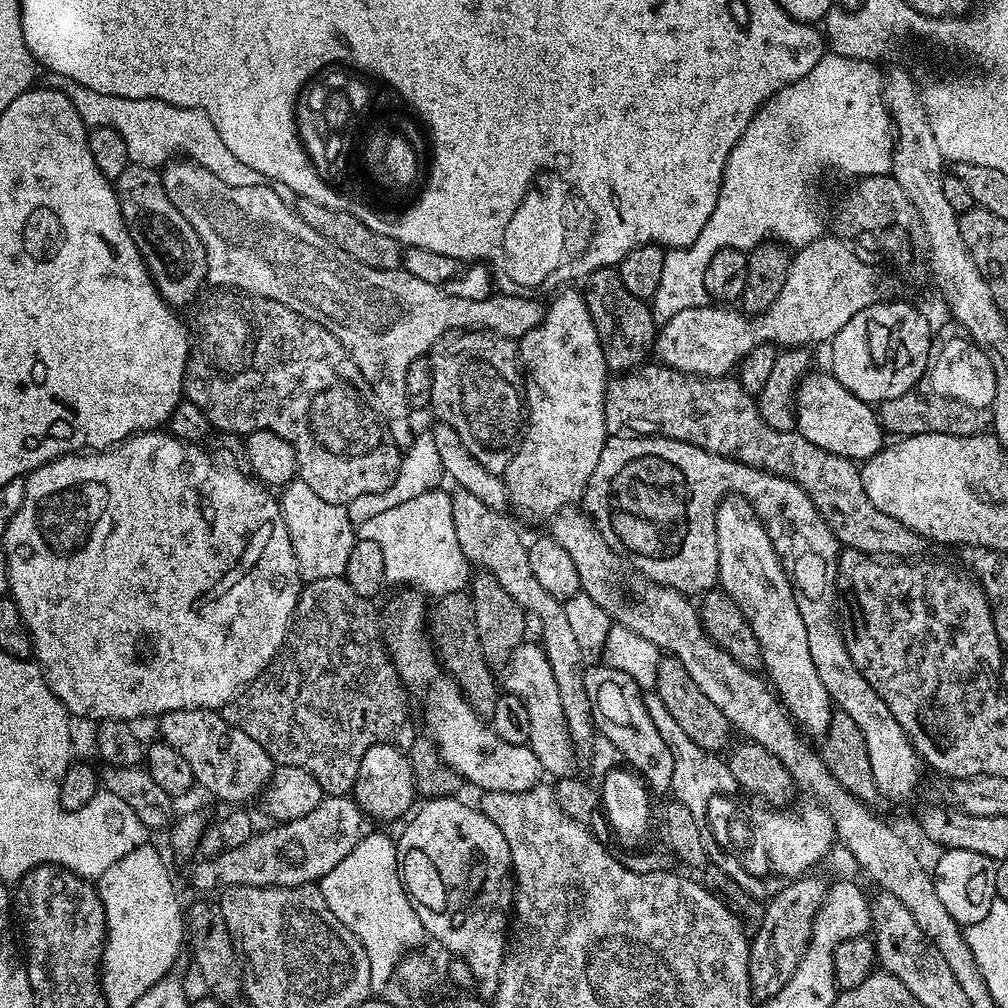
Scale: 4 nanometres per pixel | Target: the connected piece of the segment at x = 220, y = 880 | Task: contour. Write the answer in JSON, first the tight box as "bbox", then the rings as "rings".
{"bbox":[192,795,373,889],"rings":[[[351,795],[325,796],[310,814],[302,818],[277,823],[276,828],[257,831],[242,846],[225,848],[211,858],[197,859],[192,868],[192,884],[196,888],[226,889],[234,886],[258,886],[259,888],[293,888],[303,884],[316,884],[362,838],[373,831],[373,821],[356,804]]]}

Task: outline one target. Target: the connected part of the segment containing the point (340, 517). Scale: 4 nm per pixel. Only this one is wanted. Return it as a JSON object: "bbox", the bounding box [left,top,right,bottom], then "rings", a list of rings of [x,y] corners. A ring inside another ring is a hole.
{"bbox":[280,478,358,581],"rings":[[[299,478],[285,485],[283,492],[280,496],[283,520],[290,534],[301,577],[310,581],[343,576],[350,560],[350,553],[358,539],[355,525],[350,522],[347,507],[323,501]]]}

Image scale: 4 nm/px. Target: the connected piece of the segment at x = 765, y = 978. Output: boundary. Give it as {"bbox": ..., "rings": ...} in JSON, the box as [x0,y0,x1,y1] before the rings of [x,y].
{"bbox":[748,874,826,1002],"rings":[[[816,874],[789,879],[785,883],[788,885],[772,901],[767,901],[762,926],[751,937],[748,949],[753,1001],[763,1002],[778,994],[778,990],[782,990],[782,986],[790,982],[798,962],[802,962],[802,954],[812,937],[814,918],[826,895],[826,884],[812,875]]]}

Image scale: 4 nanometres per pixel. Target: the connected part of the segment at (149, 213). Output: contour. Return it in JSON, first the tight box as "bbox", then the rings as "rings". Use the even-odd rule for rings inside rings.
{"bbox":[114,163,208,310],"rings":[[[129,163],[128,168],[122,170],[122,174],[118,174],[114,187],[118,206],[124,215],[124,226],[130,230],[130,238],[134,238],[134,246],[138,246],[140,256],[144,259],[144,264],[148,268],[158,294],[173,309],[180,310],[183,304],[190,303],[199,294],[200,287],[205,287],[208,275],[206,254],[198,234],[194,234],[194,226],[190,226],[190,222],[186,222],[186,218],[178,214],[174,202],[170,202],[164,189],[163,175],[157,169]]]}

